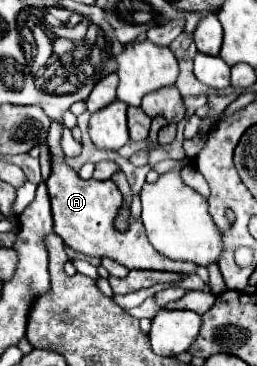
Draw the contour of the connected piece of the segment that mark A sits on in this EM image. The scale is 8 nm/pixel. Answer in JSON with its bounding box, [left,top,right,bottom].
[47,122,197,274]

